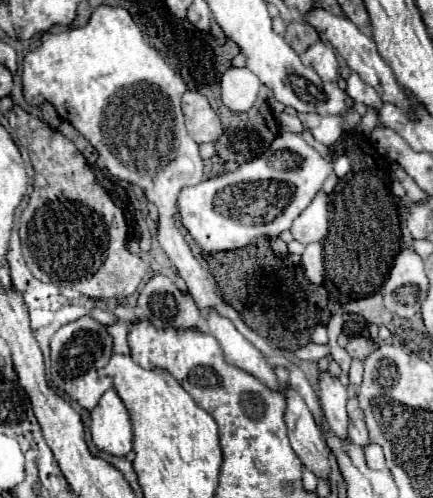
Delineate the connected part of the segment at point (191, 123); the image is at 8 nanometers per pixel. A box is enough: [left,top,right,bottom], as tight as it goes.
[182,91,222,143]

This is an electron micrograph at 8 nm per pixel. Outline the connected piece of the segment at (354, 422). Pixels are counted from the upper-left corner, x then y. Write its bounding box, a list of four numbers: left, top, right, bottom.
[348,397,368,445]

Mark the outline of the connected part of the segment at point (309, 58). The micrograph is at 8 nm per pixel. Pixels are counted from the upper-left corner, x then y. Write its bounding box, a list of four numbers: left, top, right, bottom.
[302,43,338,81]

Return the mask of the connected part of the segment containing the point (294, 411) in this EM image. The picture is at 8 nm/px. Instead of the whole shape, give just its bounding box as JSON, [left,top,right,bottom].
[284,391,330,481]

